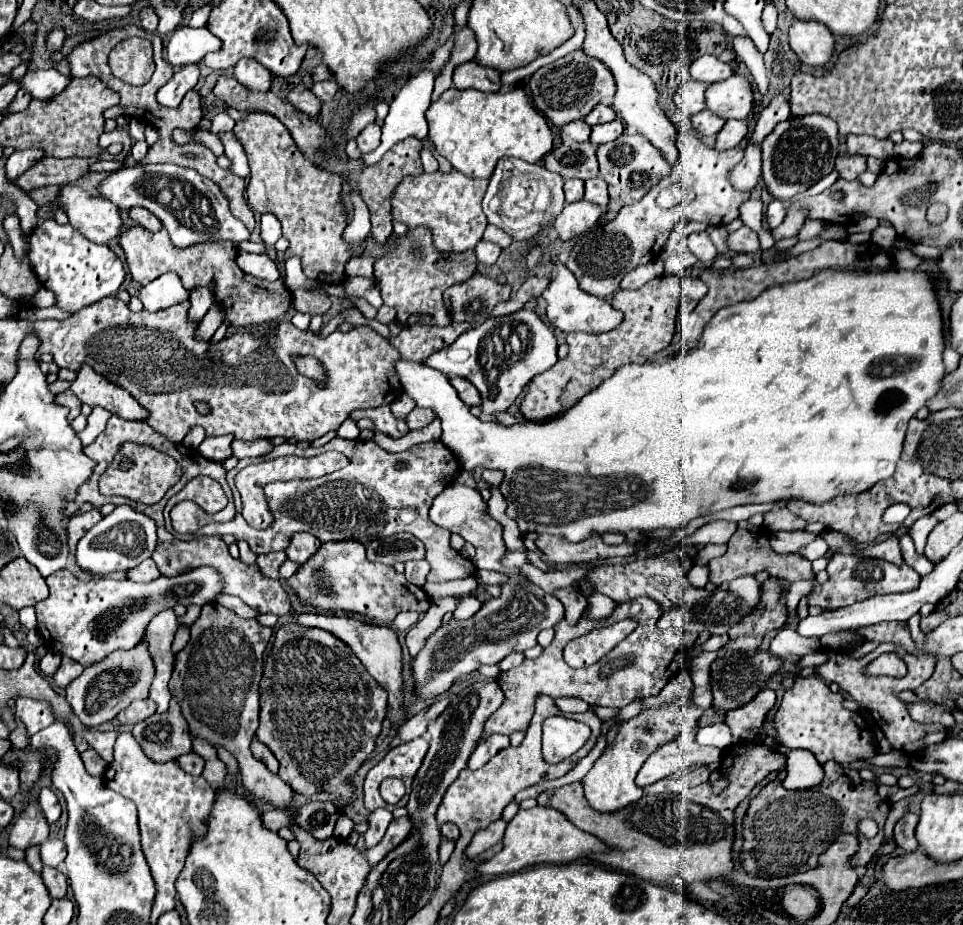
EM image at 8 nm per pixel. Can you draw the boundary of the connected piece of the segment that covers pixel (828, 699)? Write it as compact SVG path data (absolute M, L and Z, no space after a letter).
M798 676L792 688L786 690L774 718L780 742L786 748L806 748L814 752L820 764L828 760L834 760L838 764L850 764L876 756L876 744L870 726L860 714L848 710L842 702L842 694L834 694L818 676Z

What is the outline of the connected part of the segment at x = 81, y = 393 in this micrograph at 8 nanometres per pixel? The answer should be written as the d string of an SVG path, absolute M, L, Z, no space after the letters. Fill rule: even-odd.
M84 366L70 390L78 396L80 402L88 406L102 406L108 412L124 418L124 420L146 420L148 410L142 408L126 390L120 386L112 386L112 382L100 378L90 366Z

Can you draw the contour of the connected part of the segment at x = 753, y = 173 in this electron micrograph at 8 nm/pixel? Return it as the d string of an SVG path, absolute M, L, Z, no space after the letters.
M748 142L744 158L730 170L728 180L736 190L752 190L760 178L760 146Z

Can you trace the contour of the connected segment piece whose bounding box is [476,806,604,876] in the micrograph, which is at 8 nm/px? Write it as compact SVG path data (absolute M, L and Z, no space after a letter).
M534 806L530 810L518 810L518 814L508 822L508 828L502 838L502 850L492 856L486 862L480 862L476 870L480 874L490 874L490 876L502 876L502 874L512 874L518 872L526 866L534 864L564 864L572 862L576 858L582 858L590 852L600 852L604 846L596 842L590 834L584 834L576 826L572 826L568 820L558 810L552 808L542 808Z

